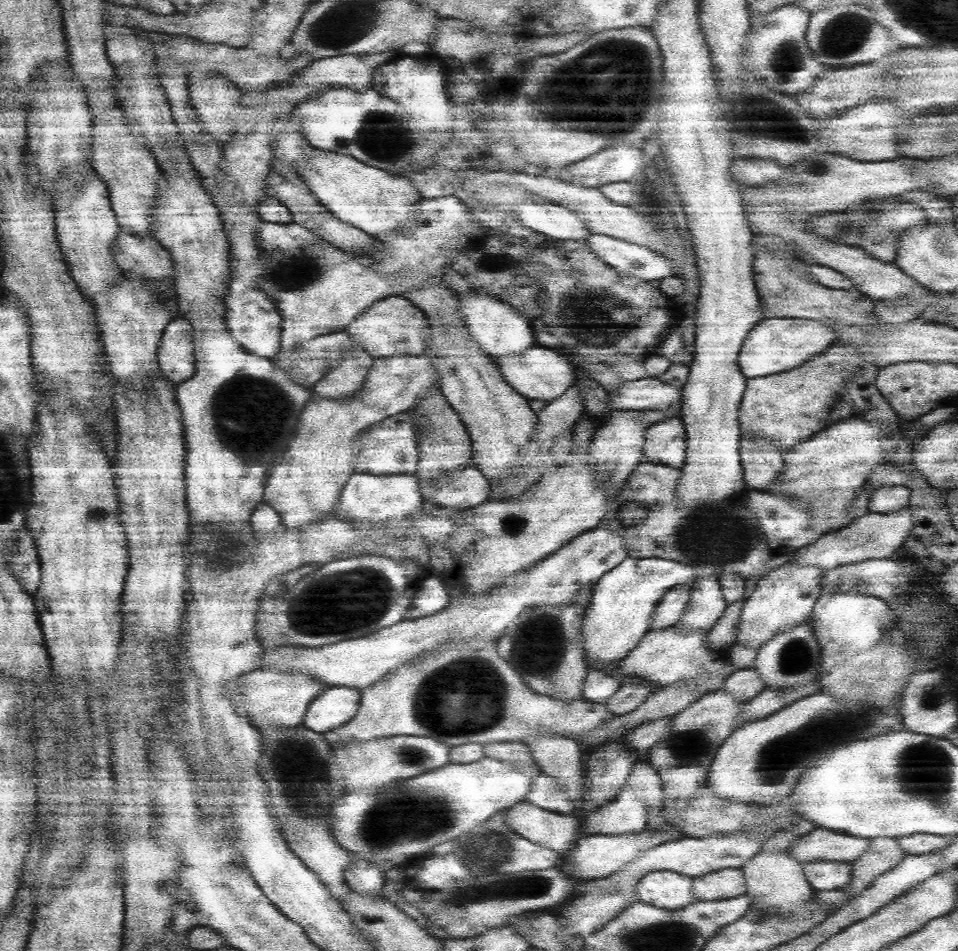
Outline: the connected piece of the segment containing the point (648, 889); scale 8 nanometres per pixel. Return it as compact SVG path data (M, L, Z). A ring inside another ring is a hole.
M655 870L649 872L638 882L636 890L640 901L648 902L652 906L664 907L665 909L679 909L696 901L692 892L693 878L673 870Z

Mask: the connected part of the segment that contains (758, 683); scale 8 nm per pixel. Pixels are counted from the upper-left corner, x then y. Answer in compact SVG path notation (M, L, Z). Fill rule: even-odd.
M754 668L738 669L724 680L723 687L732 699L748 702L764 691L764 682Z

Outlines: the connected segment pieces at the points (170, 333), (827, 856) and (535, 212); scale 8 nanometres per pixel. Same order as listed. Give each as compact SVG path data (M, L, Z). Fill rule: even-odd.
M172 319L162 328L156 362L168 380L182 383L195 373L194 341L194 328L186 319Z
M818 828L792 842L785 851L801 863L828 860L848 862L860 858L869 849L870 844L868 838Z
M526 202L522 206L518 207L518 220L532 228L532 230L538 230L541 234L548 234L552 238L574 238L578 240L578 237L589 238L591 236L584 222L578 220L578 214L576 212L570 212L554 202L540 202L540 204L534 204L534 202Z

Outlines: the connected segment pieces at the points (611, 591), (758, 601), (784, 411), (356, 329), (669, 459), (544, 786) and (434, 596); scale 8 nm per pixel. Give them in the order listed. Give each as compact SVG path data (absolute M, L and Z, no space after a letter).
M626 556L618 566L605 572L592 587L592 598L586 608L581 629L586 638L586 658L590 668L617 662L651 630L652 613L662 595L676 584L693 582L695 567L666 558L635 559Z
M786 563L774 569L767 569L755 590L745 599L737 622L736 643L758 649L779 632L809 622L815 602L821 595L823 574L824 569L807 564Z
M836 341L833 345L834 352L830 350L830 354L828 354L828 350L826 350L826 352L824 351L818 355L814 355L806 364L802 364L800 368L793 368L772 374L772 376L761 376L752 378L752 380L747 379L748 382L738 408L741 433L752 433L752 435L756 433L760 437L766 436L774 444L774 448L777 449L780 456L788 456L792 448L800 440L806 440L812 434L824 430L828 426L826 422L828 422L828 418L831 416L829 410L832 410L831 403L834 401L833 396L838 394L838 389L843 382L843 377L841 376L842 369L848 366L844 362L846 360L844 343L842 341Z
M392 295L380 298L342 330L374 358L424 354L423 330L427 329L423 311L408 298Z
M674 418L668 422L657 422L648 428L644 454L650 458L650 462L682 468L684 458L688 455L684 424Z
M541 773L533 780L525 800L546 810L556 810L556 813L564 814L572 812L574 804L577 804L572 801L570 794L560 787L558 779L546 773Z
M436 576L428 578L423 583L422 590L418 590L410 610L406 612L406 618L420 618L420 616L428 616L430 614L436 614L443 608L448 606L448 593L442 584L442 581Z

